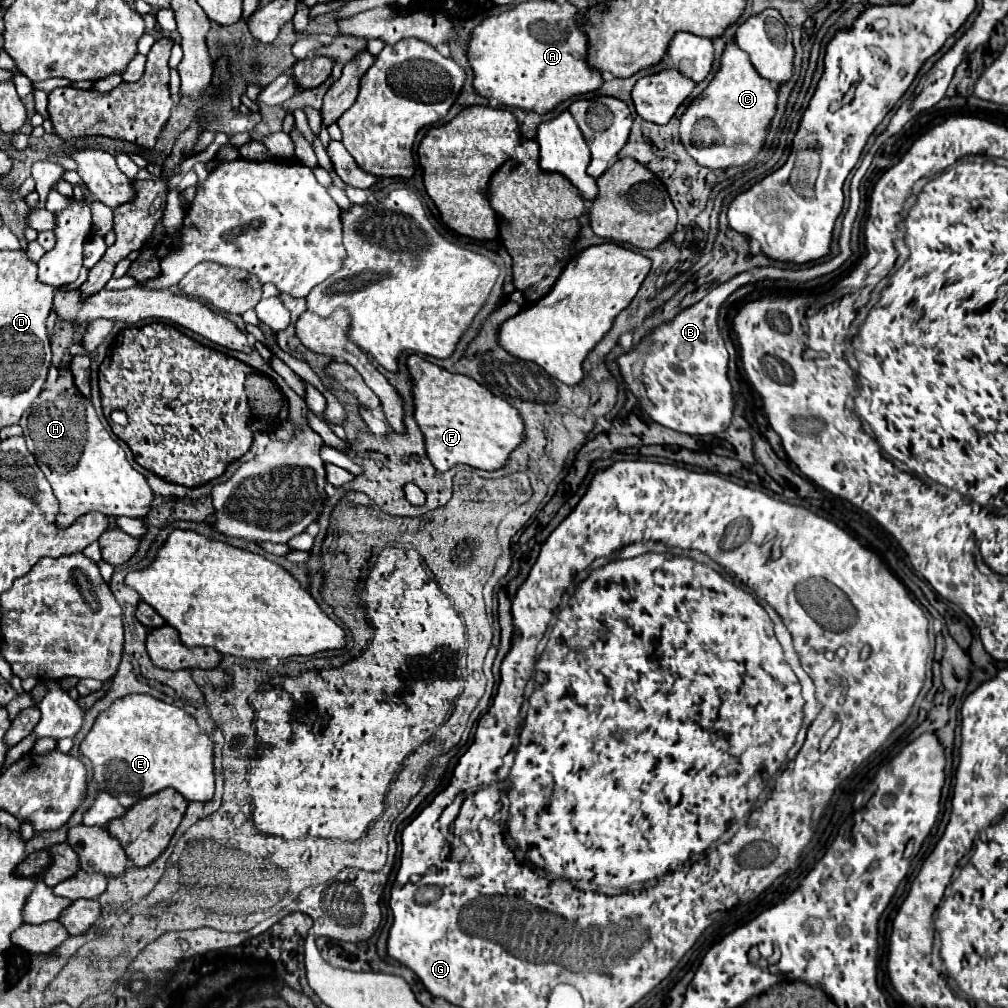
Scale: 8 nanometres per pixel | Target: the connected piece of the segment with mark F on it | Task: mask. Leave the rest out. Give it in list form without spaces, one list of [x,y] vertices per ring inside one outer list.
[[[417,354],[407,356],[407,370],[411,376],[415,422],[423,432],[427,458],[437,472],[457,464],[497,470],[507,462],[509,452],[523,440],[523,422],[507,400],[493,396],[475,380],[447,372]]]

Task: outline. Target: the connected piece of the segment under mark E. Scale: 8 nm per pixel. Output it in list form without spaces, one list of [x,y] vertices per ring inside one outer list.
[[[133,694],[133,696],[123,696],[123,700],[115,700],[109,710],[103,710],[97,716],[93,728],[87,732],[79,750],[81,756],[85,756],[91,762],[93,780],[99,784],[99,788],[115,796],[119,804],[125,808],[165,788],[175,788],[179,794],[183,794],[185,800],[207,802],[213,798],[213,790],[215,790],[213,742],[209,740],[207,734],[199,730],[193,716],[153,696]]]

